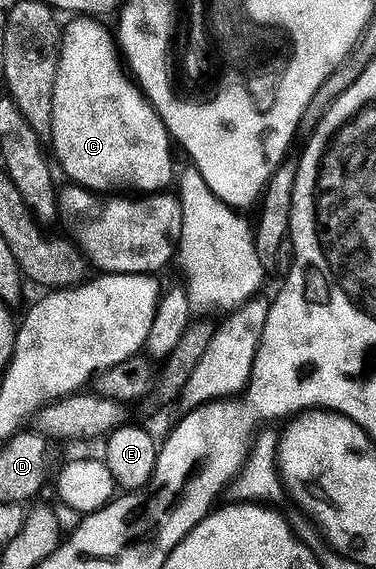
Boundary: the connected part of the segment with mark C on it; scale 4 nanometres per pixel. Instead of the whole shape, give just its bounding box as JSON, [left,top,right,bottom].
[51,17,175,195]

